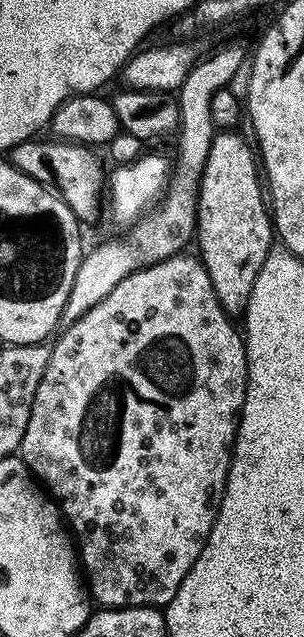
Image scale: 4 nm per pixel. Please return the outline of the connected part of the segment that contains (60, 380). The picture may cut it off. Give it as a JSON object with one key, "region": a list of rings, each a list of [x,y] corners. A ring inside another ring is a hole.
{"region":[[[187,254],[172,255],[170,259],[134,271],[109,293],[109,297],[105,297],[105,301],[97,301],[89,313],[62,328],[63,336],[51,347],[49,366],[45,369],[45,377],[41,377],[37,397],[33,397],[33,414],[25,428],[25,441],[21,441],[18,450],[24,465],[42,484],[46,494],[55,500],[66,526],[73,532],[90,598],[95,598],[100,608],[166,608],[177,589],[181,589],[181,581],[185,581],[189,569],[193,569],[213,529],[225,493],[235,435],[239,432],[239,415],[247,392],[247,345],[240,328],[238,331],[231,324],[234,323],[232,316],[221,309],[221,301],[217,301],[217,293],[213,293],[213,281],[209,281],[203,260]]]}

